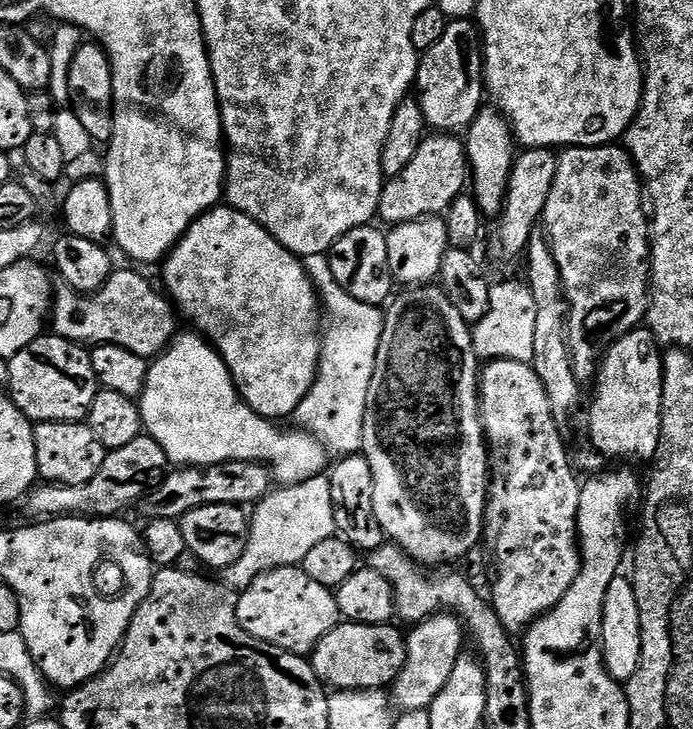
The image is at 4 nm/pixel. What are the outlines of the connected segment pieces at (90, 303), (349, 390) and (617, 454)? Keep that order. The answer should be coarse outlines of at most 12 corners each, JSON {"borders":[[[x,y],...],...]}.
{"borders":[[[136,272],[57,287],[51,331],[155,358],[177,309]],[[309,256],[320,365],[294,420],[337,457],[364,446],[384,312]],[[647,326],[604,353],[588,408],[598,455],[660,445],[664,358]]]}

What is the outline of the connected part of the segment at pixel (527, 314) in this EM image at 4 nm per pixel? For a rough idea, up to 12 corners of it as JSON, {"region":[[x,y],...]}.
{"region":[[493,283],[472,328],[484,362],[534,358],[527,283]]}

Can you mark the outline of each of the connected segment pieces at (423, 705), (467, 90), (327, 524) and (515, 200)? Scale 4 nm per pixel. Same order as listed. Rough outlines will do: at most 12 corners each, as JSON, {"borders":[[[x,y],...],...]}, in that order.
{"borders":[[[451,614],[407,633],[390,688],[400,712],[427,710],[466,648]],[[449,19],[420,57],[425,125],[460,134],[486,104],[484,45]],[[327,475],[251,509],[246,550],[223,569],[242,590],[303,565],[335,535]],[[517,155],[488,252],[527,253],[550,198],[559,155]]]}

